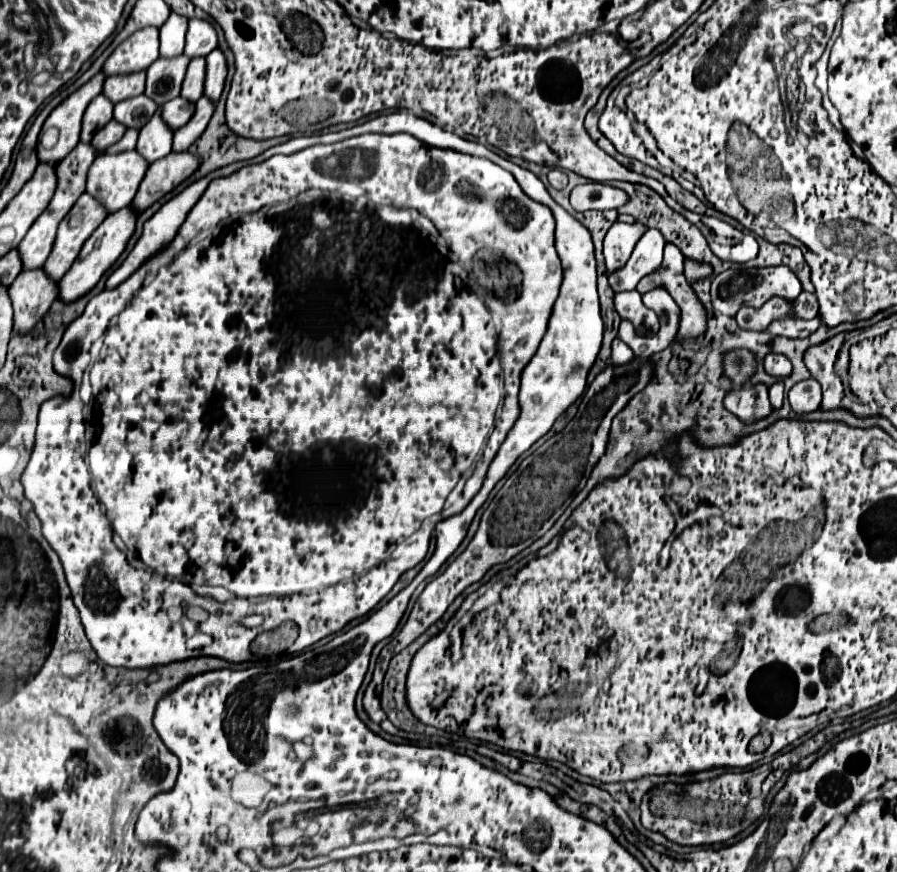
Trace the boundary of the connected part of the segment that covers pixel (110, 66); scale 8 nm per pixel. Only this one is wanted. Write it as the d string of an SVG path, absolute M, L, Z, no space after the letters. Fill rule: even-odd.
M148 27L134 33L130 39L120 43L114 53L106 59L102 73L110 75L130 75L146 71L150 63L158 59L158 29Z

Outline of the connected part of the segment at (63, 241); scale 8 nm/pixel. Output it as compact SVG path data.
M82 193L68 215L62 219L50 257L44 263L44 273L52 281L60 281L78 257L84 241L106 219L106 209L88 193Z

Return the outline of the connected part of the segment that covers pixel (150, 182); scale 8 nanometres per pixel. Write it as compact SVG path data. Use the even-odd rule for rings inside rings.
M170 153L164 159L154 161L132 201L132 207L136 213L142 213L150 205L154 205L160 197L170 193L176 185L180 185L184 179L188 179L198 169L198 157L186 153Z

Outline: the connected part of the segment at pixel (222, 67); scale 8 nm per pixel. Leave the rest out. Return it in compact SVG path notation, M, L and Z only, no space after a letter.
M214 49L206 57L206 81L204 81L204 95L210 97L210 101L218 101L220 99L226 73L228 73L226 59L224 59L222 51Z

